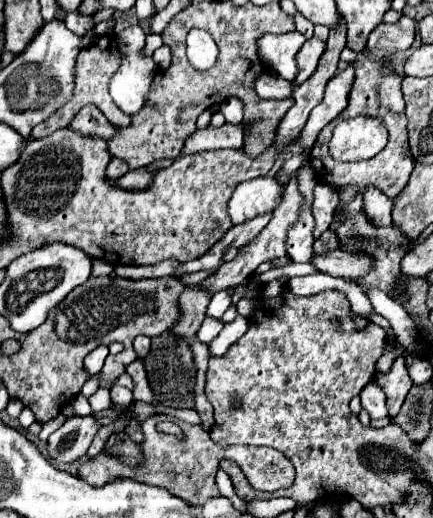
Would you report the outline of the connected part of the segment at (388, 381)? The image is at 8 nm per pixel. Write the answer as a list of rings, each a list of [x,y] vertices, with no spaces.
[[[398,356],[394,360],[390,372],[386,372],[386,374],[376,370],[372,384],[380,386],[384,390],[386,404],[388,404],[388,414],[390,414],[390,418],[394,418],[400,412],[400,406],[402,406],[406,394],[410,392],[410,388],[414,384],[410,374],[408,374],[408,368],[406,368],[406,358]]]

